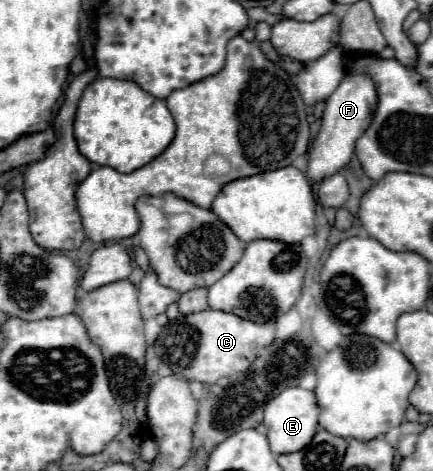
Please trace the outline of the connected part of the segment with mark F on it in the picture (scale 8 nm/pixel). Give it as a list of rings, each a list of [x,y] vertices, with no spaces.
[[[346,75],[338,89],[326,99],[326,109],[320,119],[320,131],[308,149],[308,167],[306,177],[312,183],[322,183],[326,177],[338,173],[348,165],[356,139],[368,129],[372,113],[376,109],[376,89],[370,77],[364,75]]]

